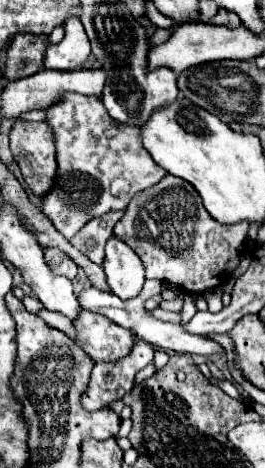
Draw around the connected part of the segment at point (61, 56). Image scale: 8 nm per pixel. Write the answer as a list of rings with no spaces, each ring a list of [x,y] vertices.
[[[69,16],[63,24],[65,38],[59,44],[53,44],[47,48],[45,54],[45,68],[53,70],[75,70],[81,68],[91,50],[89,50],[89,38],[85,34],[85,28],[79,18]]]

